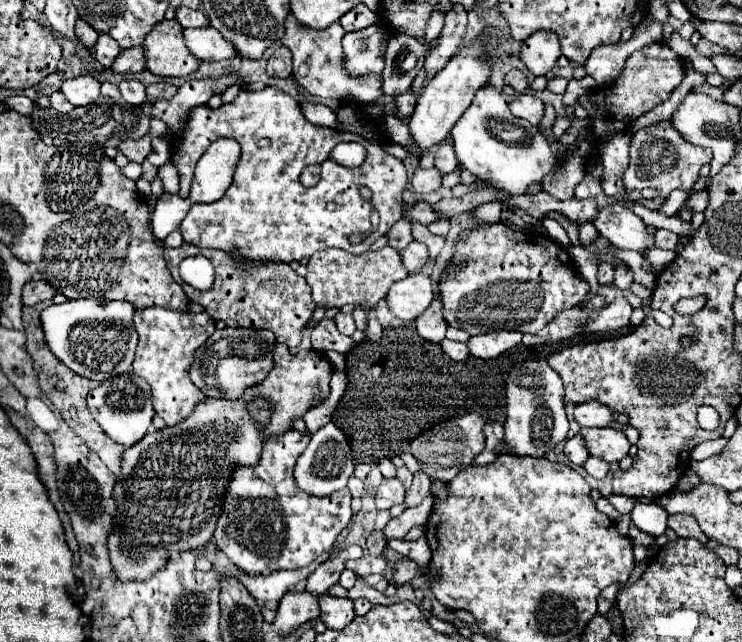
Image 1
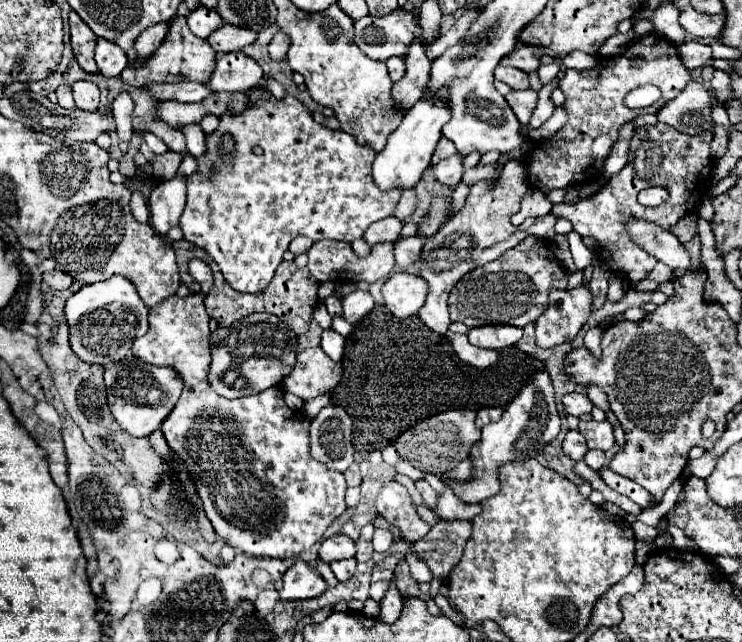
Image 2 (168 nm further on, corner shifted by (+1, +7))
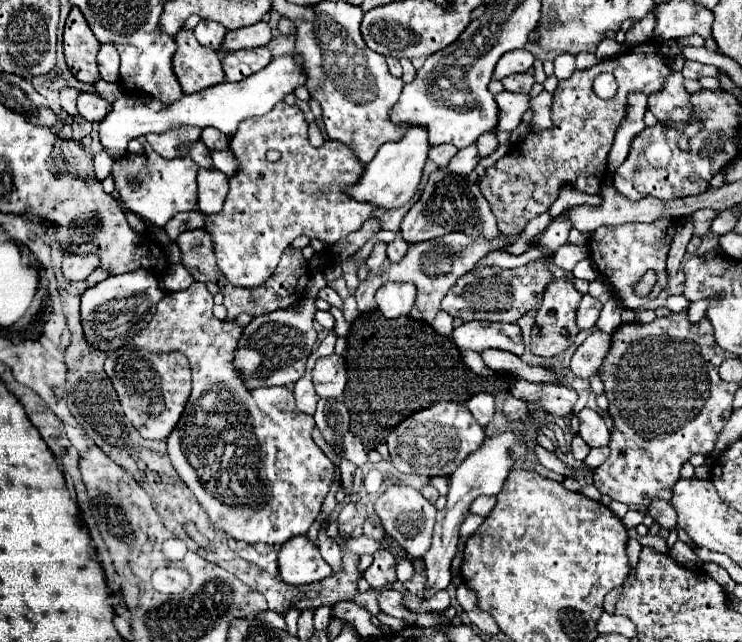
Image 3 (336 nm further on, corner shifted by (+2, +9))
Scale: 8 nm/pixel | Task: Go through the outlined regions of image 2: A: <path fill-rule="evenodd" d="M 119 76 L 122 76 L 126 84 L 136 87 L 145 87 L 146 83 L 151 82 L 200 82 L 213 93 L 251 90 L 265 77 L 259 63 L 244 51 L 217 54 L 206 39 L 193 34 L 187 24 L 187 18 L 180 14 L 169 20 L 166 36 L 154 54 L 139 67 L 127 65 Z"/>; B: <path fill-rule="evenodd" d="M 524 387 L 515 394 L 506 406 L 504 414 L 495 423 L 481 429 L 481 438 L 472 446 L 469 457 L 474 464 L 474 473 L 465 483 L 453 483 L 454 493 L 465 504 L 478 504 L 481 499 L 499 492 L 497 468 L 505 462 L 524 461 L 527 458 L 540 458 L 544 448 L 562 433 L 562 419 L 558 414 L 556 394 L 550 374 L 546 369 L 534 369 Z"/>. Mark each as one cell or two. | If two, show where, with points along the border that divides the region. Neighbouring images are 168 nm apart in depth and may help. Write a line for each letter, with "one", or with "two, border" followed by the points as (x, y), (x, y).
A: two, border (218, 54), (209, 78), (205, 83)
B: one

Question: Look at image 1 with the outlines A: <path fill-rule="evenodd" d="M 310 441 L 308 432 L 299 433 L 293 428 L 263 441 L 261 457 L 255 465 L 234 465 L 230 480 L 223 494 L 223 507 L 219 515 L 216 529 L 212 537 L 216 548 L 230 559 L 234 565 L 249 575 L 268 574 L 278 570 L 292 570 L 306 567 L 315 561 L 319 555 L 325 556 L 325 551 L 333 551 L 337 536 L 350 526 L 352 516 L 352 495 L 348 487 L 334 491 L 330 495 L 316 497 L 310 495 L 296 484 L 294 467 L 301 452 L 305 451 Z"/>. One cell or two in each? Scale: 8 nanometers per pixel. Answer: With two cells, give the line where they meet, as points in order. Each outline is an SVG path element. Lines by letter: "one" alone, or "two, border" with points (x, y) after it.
A: one

